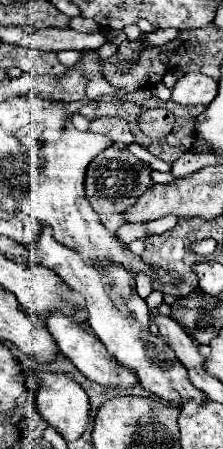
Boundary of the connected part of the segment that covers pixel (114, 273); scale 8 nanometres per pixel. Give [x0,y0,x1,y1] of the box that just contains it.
[37,227,207,405]

